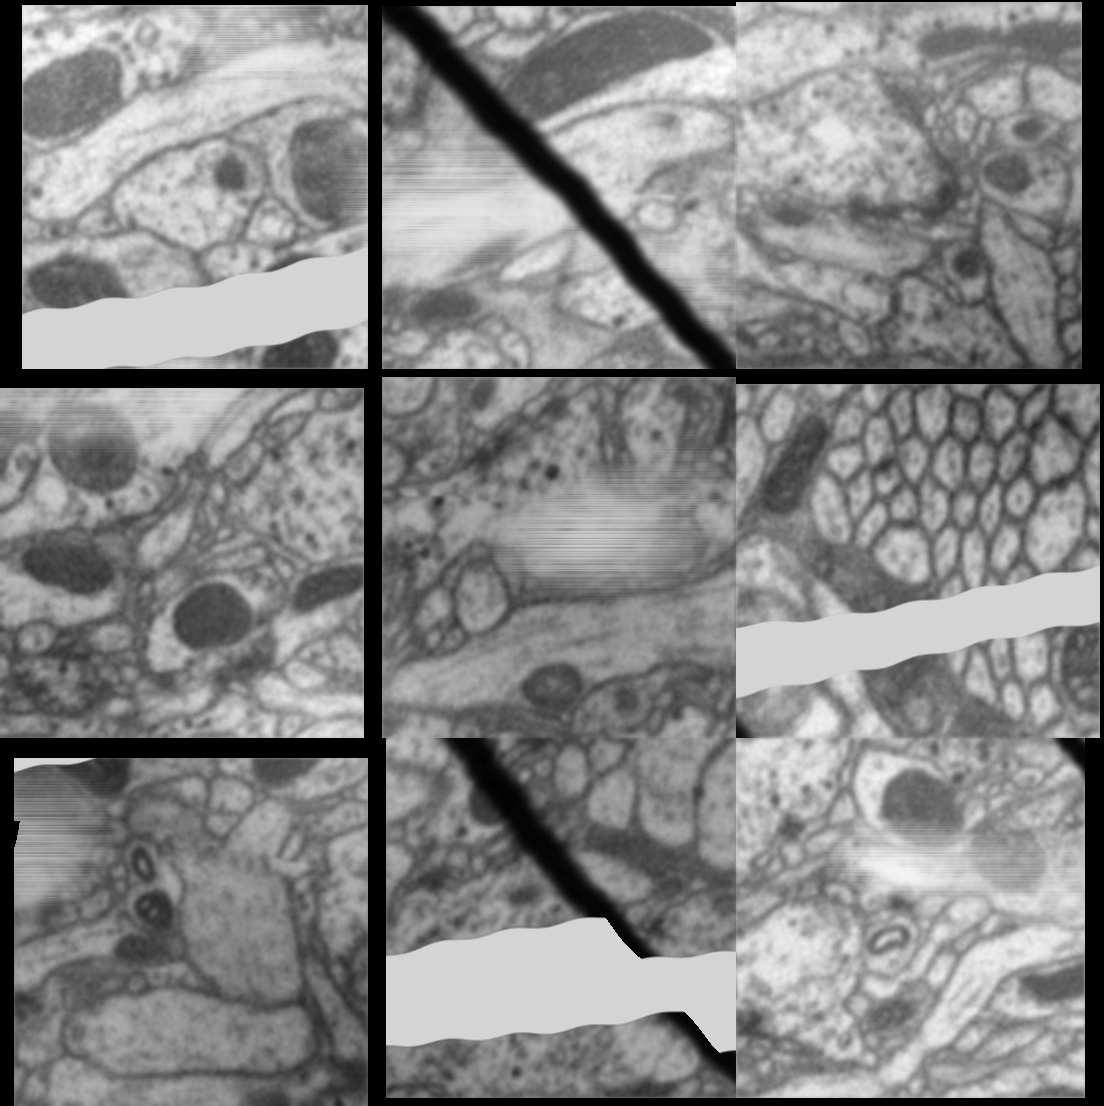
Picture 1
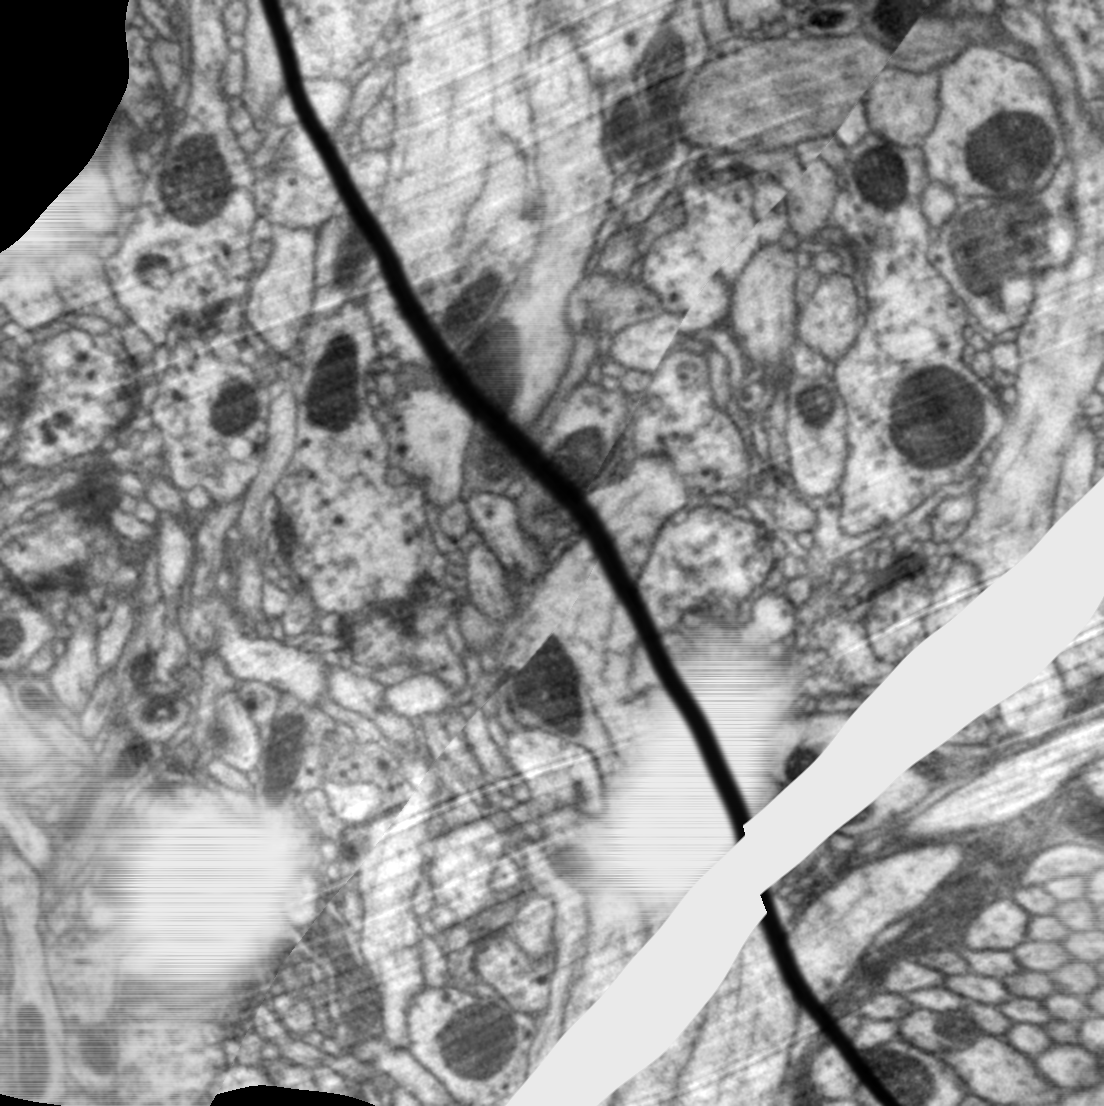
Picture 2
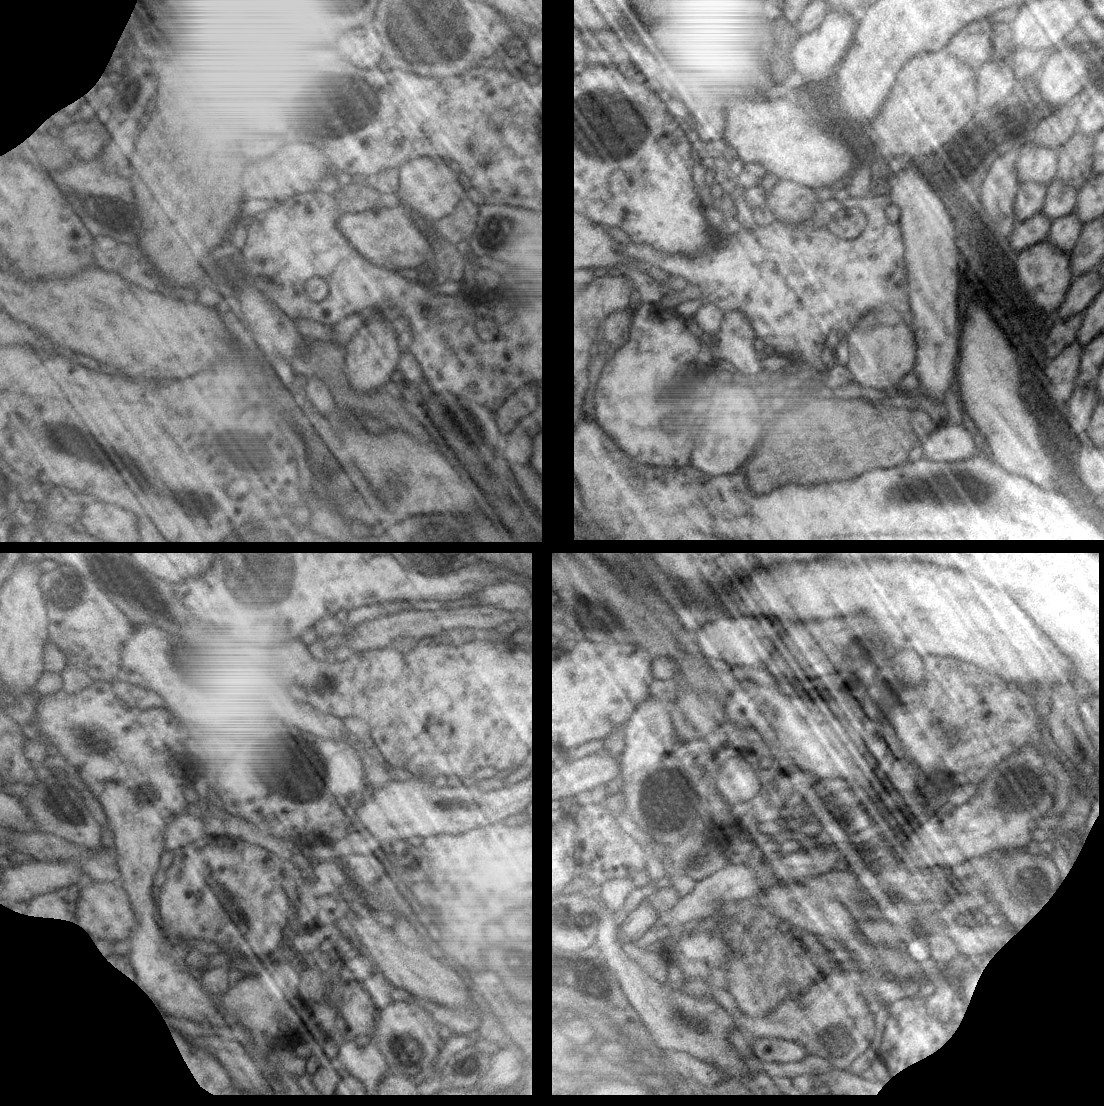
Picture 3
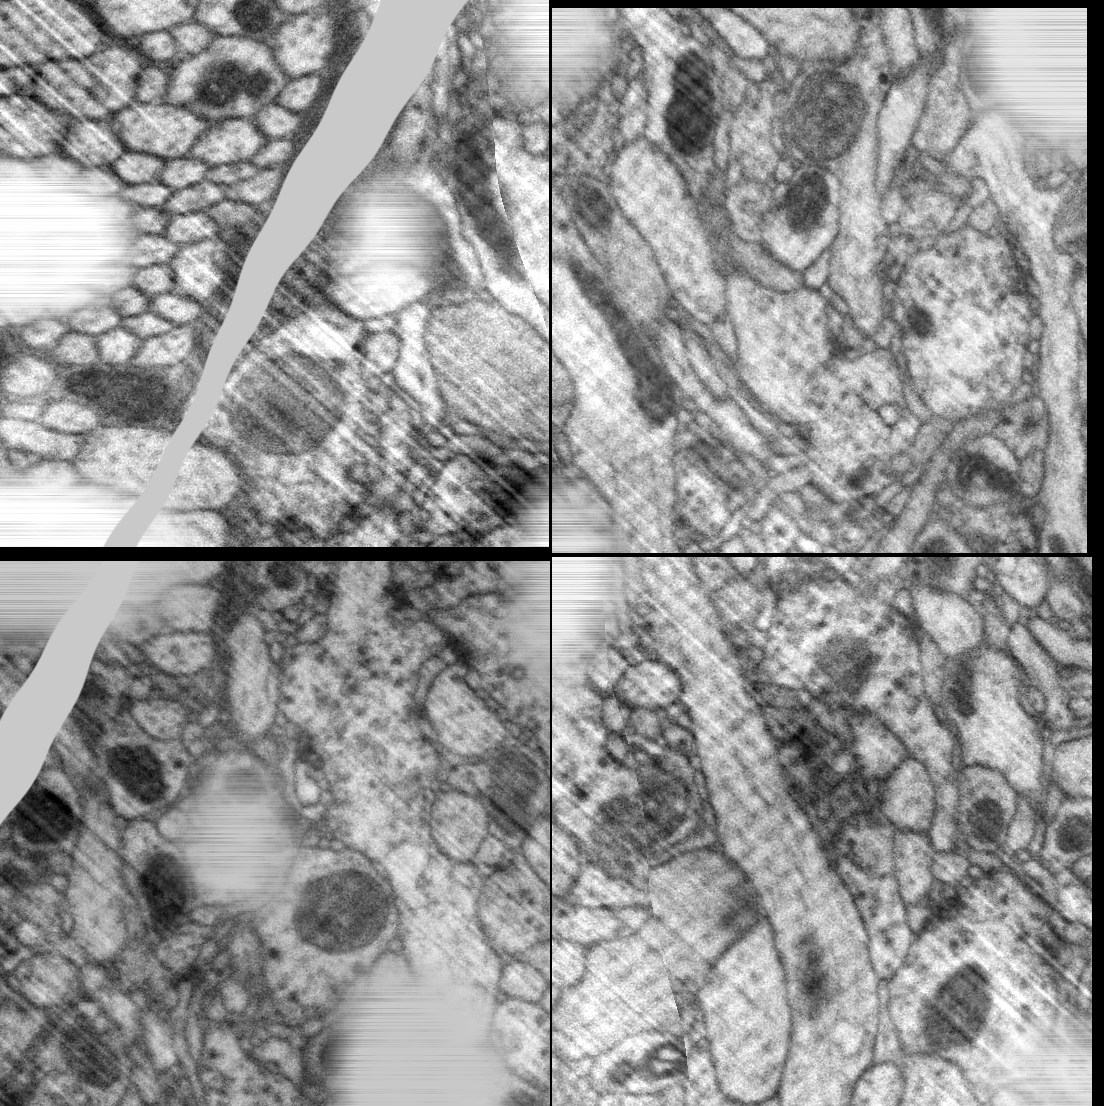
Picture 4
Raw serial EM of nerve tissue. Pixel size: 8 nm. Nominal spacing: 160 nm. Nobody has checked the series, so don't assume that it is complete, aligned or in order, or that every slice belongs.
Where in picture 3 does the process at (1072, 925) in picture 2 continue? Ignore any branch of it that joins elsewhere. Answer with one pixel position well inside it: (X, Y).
(1060, 198)

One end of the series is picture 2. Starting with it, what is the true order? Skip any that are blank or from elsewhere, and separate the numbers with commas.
2, 3, 1, 4

